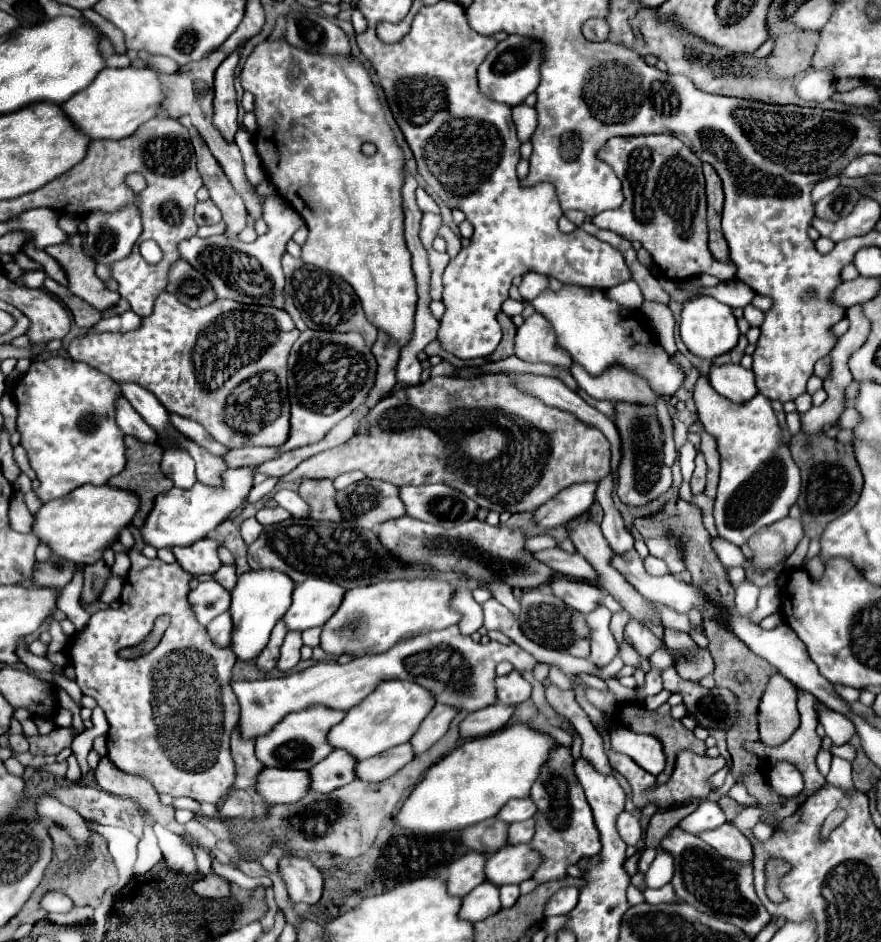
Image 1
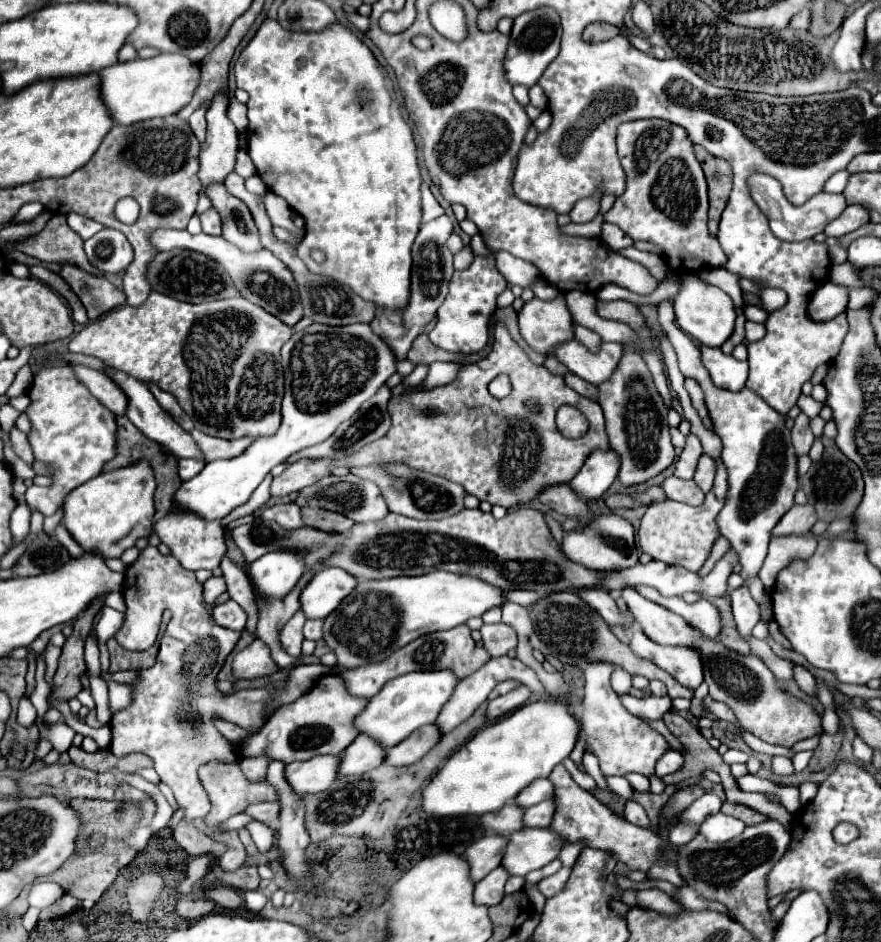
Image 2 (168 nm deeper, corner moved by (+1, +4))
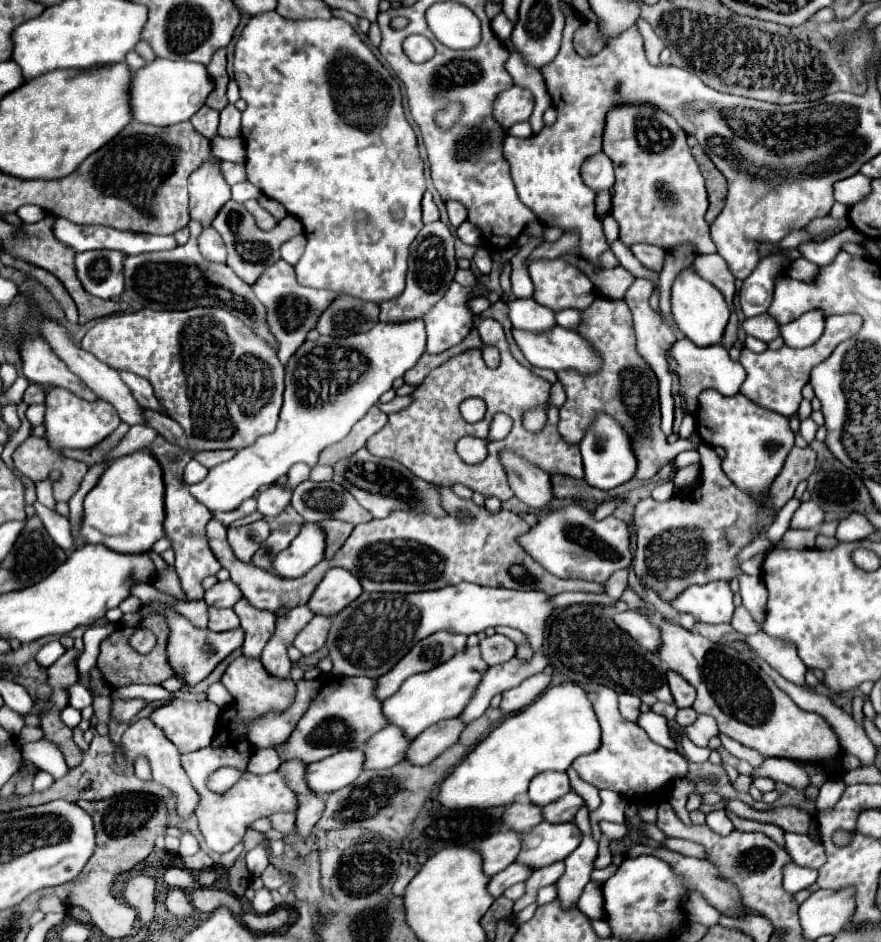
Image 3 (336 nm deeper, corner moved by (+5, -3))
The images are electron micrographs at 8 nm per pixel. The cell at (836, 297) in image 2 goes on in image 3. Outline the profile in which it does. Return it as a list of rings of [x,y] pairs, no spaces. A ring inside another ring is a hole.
[[[809,310],[797,320],[781,326],[781,336],[787,346],[807,348],[815,344],[825,328],[825,314],[821,310]]]

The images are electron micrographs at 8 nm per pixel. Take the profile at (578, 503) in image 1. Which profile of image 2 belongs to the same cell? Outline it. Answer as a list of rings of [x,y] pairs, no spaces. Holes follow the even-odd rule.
[[[593,449],[577,477],[569,483],[571,489],[585,501],[599,499],[619,473],[619,455],[615,449]]]

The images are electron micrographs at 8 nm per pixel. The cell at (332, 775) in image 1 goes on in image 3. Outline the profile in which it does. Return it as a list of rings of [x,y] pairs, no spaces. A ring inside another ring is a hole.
[[[385,726],[381,732],[375,732],[369,742],[363,744],[361,752],[365,754],[363,770],[383,770],[399,764],[405,758],[409,740],[403,740],[399,728]]]

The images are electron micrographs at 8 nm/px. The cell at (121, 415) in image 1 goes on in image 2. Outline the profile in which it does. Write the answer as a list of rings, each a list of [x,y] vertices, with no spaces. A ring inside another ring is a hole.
[[[71,365],[75,371],[75,377],[89,389],[89,393],[103,403],[107,409],[111,409],[115,415],[125,415],[125,407],[127,407],[127,397],[123,395],[123,391],[119,391],[119,387],[109,381],[107,375],[85,367],[85,365]]]

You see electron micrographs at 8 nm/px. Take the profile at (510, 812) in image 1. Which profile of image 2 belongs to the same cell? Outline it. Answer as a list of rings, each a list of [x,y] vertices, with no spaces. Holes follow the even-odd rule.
[[[539,779],[539,781],[533,781],[531,785],[527,785],[527,789],[523,789],[517,797],[515,797],[515,803],[523,809],[527,809],[529,805],[537,805],[545,799],[551,799],[553,797],[553,785],[549,779]]]

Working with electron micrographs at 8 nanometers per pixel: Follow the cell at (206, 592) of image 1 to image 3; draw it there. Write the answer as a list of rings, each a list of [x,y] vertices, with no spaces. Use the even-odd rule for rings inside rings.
[[[225,580],[225,582],[217,582],[213,588],[209,588],[203,596],[203,600],[209,604],[209,606],[215,606],[215,608],[233,608],[233,604],[241,598],[243,594],[239,592],[239,588],[231,582],[231,580]]]

